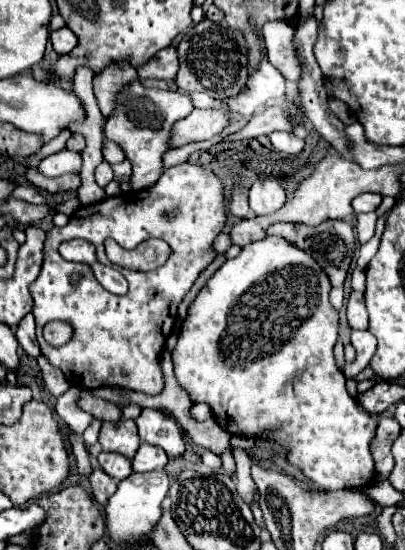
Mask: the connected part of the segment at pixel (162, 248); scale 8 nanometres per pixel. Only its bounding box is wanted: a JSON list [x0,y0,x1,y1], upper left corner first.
[105,239,171,270]

